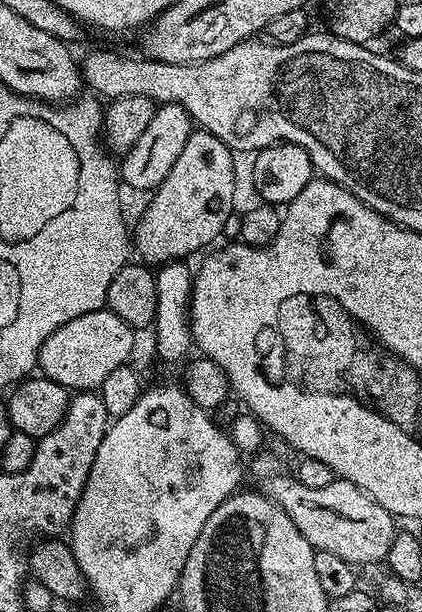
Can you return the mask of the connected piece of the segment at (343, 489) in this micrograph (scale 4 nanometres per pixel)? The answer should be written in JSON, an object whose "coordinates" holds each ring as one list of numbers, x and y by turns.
{"coordinates":[[280,475,263,479,261,491,270,501,277,503,277,507,281,507,281,511,285,511,285,515,289,515,293,523,297,523,297,531,301,531,301,535,305,535,305,539,309,539,315,549,330,551,356,567,371,565,374,561,386,562,387,552,397,532,396,518,353,483,336,479,329,483,329,487,305,487,305,483,301,483,294,475]]}

